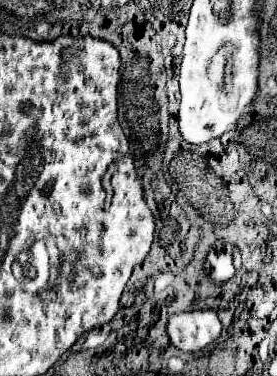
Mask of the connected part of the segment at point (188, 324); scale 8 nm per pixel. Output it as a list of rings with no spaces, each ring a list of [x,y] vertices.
[[[190,311],[168,321],[170,343],[182,351],[200,351],[218,339],[222,323],[214,311]]]

